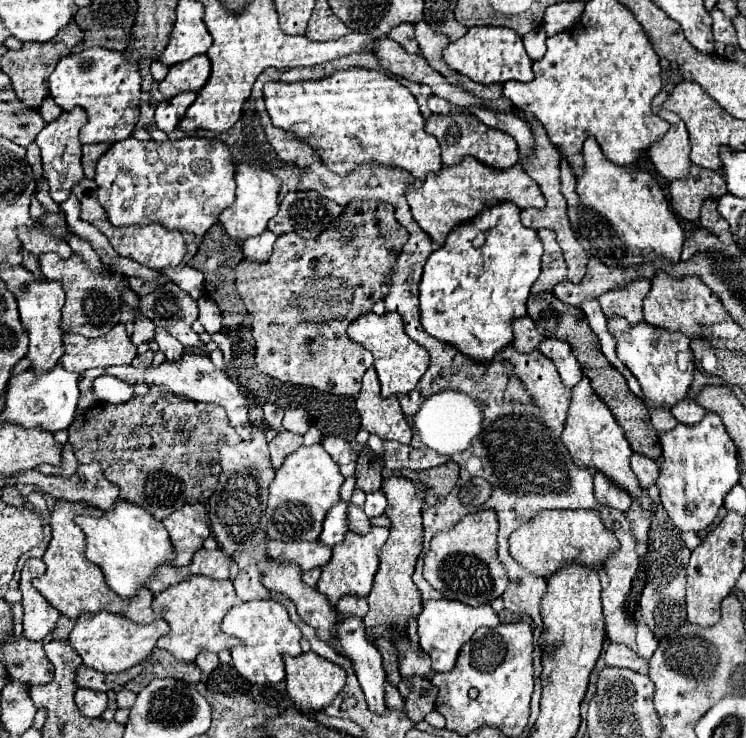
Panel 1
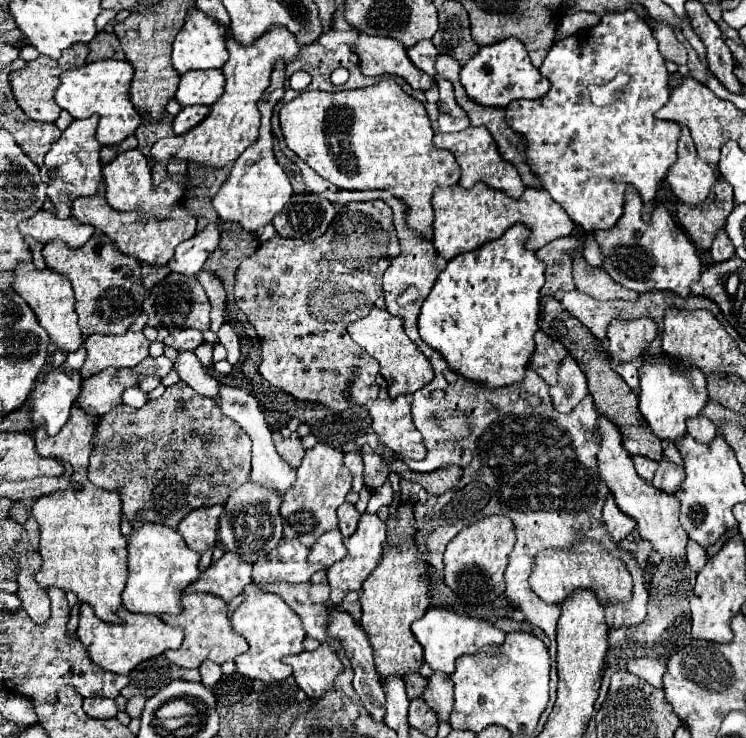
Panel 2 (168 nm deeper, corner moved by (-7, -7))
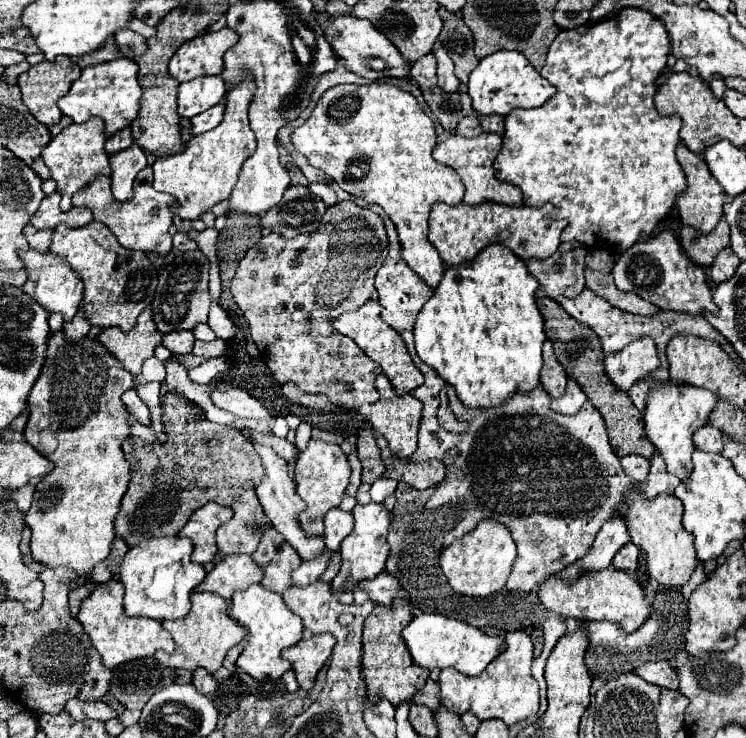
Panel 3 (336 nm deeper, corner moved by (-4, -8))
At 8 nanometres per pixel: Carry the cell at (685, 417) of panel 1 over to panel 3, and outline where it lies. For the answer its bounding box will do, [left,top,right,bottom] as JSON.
[694,424,724,454]

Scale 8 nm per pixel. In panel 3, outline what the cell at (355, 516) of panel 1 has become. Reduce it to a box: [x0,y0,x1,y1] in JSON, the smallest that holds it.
[324,508,352,550]

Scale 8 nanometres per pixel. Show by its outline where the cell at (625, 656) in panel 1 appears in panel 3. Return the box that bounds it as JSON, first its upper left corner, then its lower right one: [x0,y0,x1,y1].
[636,660,680,690]

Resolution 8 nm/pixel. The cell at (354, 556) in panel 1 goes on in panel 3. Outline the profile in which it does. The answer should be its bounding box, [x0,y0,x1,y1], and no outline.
[332,504,390,592]

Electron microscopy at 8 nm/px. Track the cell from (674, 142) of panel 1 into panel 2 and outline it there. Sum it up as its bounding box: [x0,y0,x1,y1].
[667,127,717,205]

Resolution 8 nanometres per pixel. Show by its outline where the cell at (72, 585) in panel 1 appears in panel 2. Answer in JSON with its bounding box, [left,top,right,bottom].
[33,403,127,623]

